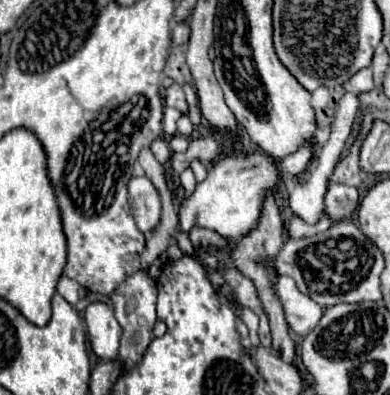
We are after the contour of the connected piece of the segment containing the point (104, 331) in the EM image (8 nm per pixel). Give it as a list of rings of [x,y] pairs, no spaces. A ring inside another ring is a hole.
[[[102,302],[90,304],[86,308],[86,324],[92,336],[92,350],[104,360],[116,360],[122,330],[112,314],[112,308]]]

